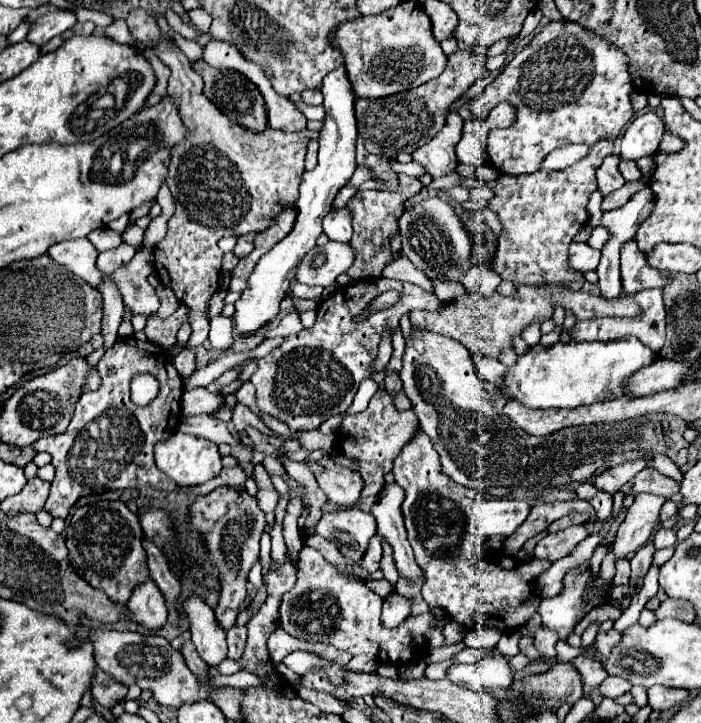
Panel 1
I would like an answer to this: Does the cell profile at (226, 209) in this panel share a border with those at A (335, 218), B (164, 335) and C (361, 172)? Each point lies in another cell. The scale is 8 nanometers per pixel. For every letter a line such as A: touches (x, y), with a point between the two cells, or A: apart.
A: apart
B: touches (187, 309)
C: apart

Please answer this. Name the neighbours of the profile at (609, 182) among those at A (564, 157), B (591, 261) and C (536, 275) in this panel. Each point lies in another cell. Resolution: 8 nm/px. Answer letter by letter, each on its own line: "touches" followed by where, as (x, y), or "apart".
A: apart
B: apart
C: touches (598, 167)

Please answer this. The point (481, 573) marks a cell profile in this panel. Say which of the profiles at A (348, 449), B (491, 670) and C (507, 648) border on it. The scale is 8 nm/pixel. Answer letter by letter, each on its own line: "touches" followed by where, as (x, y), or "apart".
A: touches (402, 447)
B: apart
C: touches (510, 631)

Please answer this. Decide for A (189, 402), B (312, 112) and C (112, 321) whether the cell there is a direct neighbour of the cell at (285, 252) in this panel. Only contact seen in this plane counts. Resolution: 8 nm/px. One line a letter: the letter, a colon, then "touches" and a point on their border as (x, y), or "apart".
A: apart
B: touches (325, 111)
C: apart

